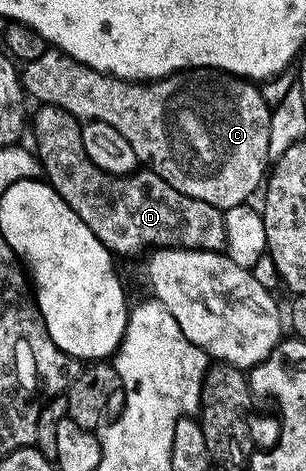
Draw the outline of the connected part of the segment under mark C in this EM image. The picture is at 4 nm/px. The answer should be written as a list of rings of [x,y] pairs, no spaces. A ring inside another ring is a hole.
[[[48,50],[45,54],[41,54],[41,58],[37,58],[25,65],[21,72],[21,79],[23,91],[32,101],[35,99],[35,102],[39,104],[57,106],[61,110],[73,114],[75,119],[80,122],[96,120],[97,122],[108,123],[109,126],[113,126],[113,130],[117,130],[117,134],[121,134],[121,138],[129,141],[129,146],[133,146],[133,154],[137,154],[139,163],[144,169],[158,174],[165,182],[169,182],[169,186],[173,186],[173,190],[177,190],[189,198],[197,198],[201,202],[209,202],[214,208],[226,210],[238,204],[248,203],[251,200],[250,196],[255,191],[257,191],[256,193],[260,191],[261,185],[268,175],[269,161],[272,159],[269,154],[269,122],[271,121],[272,105],[270,103],[267,104],[262,90],[259,89],[262,87],[258,83],[245,80],[241,76],[232,76],[229,72],[216,72],[210,68],[189,68],[186,72],[175,72],[171,76],[166,76],[164,80],[153,80],[150,82],[118,80],[115,76],[106,76],[103,72],[98,72],[81,62],[77,62],[74,58],[66,56],[61,51]]]

